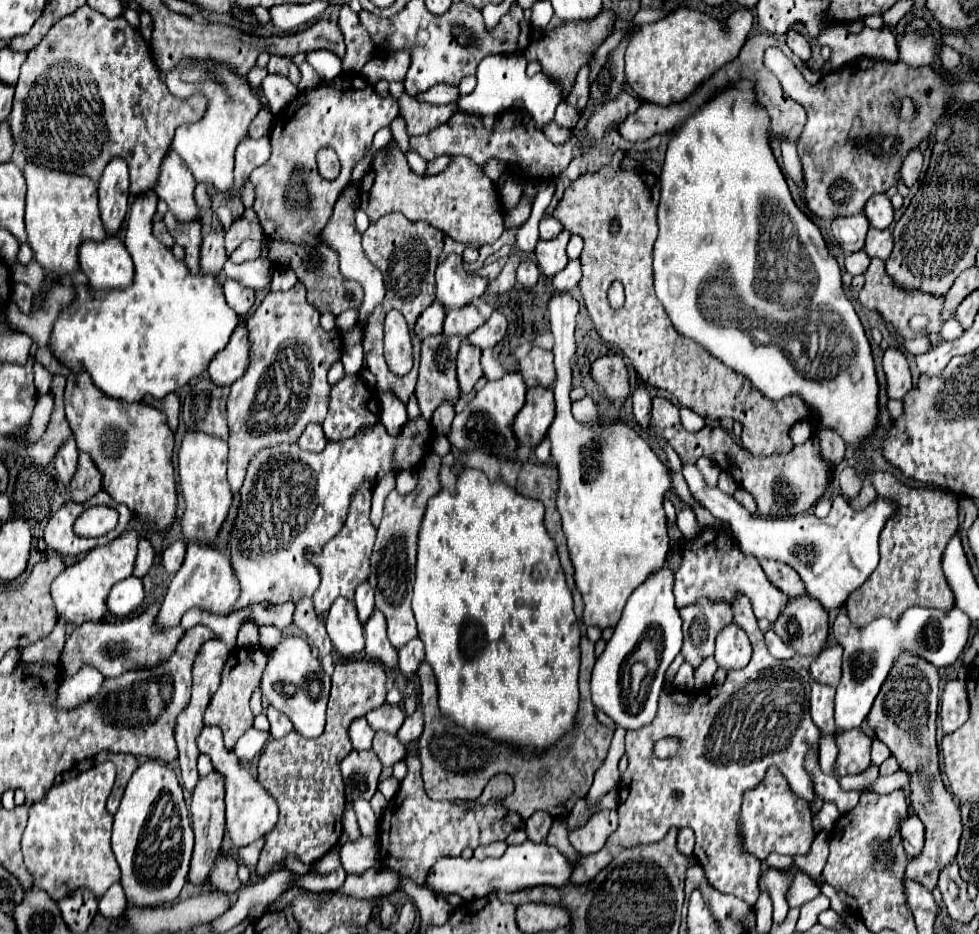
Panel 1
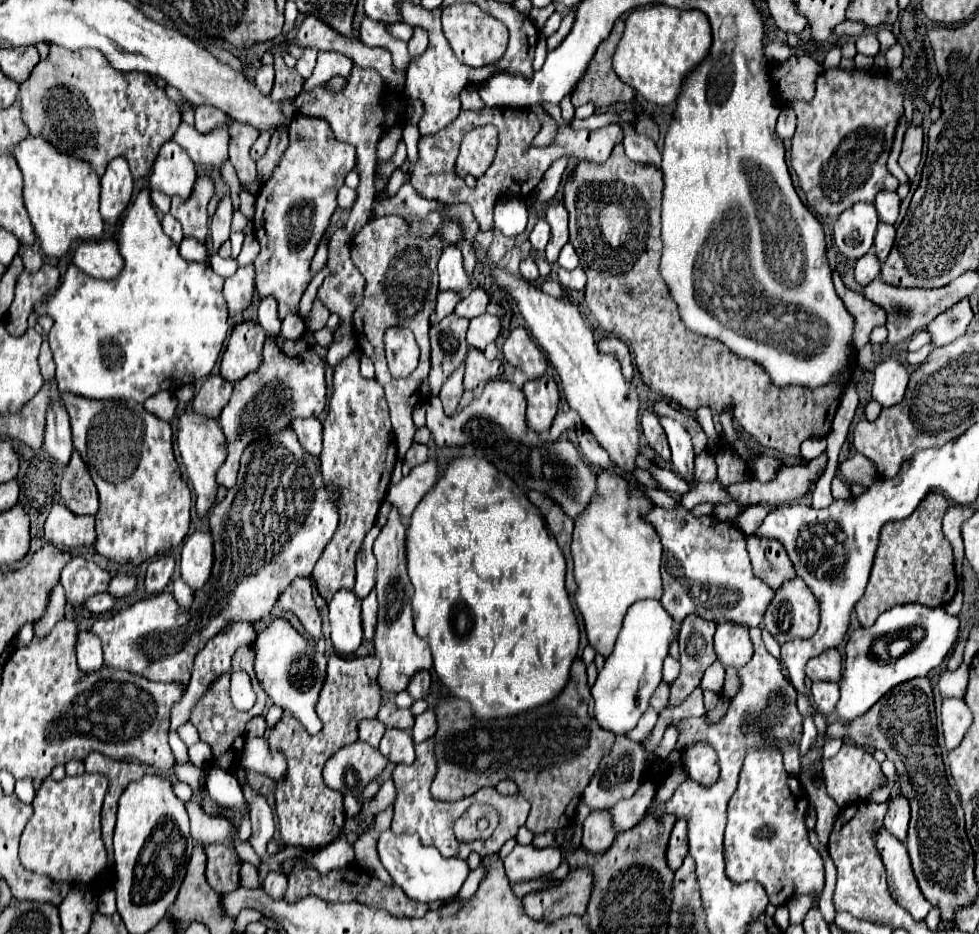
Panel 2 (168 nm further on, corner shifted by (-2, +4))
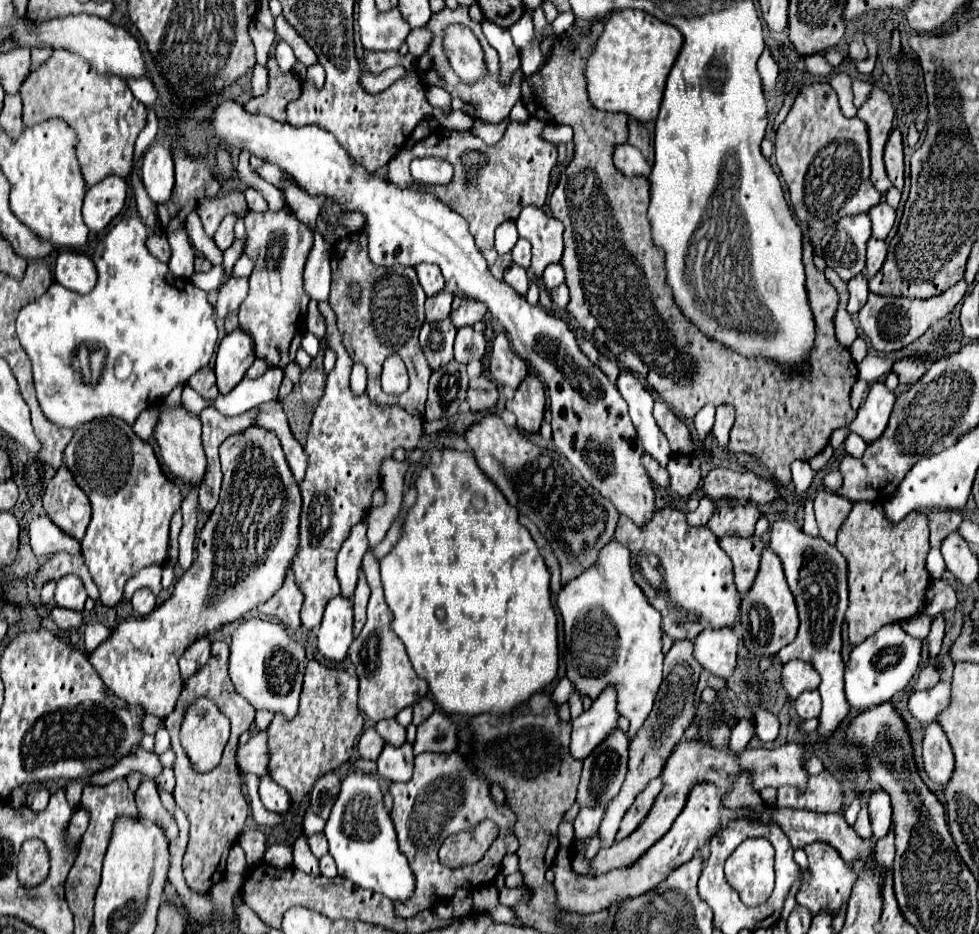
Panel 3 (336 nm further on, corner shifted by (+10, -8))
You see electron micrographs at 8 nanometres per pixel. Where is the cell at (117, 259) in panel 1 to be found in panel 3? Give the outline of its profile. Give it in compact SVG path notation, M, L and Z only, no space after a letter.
M62 251L56 259L54 277L60 285L76 293L88 293L98 281L98 271L88 255L76 251Z

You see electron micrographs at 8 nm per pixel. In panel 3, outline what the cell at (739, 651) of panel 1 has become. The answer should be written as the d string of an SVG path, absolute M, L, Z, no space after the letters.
M706 629L694 641L696 661L722 679L728 679L736 667L736 633L732 629Z

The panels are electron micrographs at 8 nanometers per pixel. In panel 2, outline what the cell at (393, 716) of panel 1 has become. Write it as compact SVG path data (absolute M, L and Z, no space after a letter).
M388 701L380 707L378 719L388 727L388 729L412 729L414 715L410 709L400 709L396 707L394 701Z

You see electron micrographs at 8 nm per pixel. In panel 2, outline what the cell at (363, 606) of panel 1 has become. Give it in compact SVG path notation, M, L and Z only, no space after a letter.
M372 527L368 531L368 535L364 537L364 543L360 547L360 553L356 557L356 585L354 585L354 593L364 599L372 587L374 587L374 573L376 573L376 559L372 555L372 543L378 537L380 527Z

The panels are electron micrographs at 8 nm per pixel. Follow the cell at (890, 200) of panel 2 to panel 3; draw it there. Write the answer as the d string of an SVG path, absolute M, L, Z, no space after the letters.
M878 203L868 211L868 217L872 221L872 237L886 239L886 235L890 233L890 229L894 225L896 211L886 203Z

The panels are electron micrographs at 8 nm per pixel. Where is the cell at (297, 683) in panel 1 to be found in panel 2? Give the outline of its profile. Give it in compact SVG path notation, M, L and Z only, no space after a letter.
M274 617L268 627L258 631L256 641L256 659L254 671L256 679L260 681L266 695L280 705L282 709L290 711L308 733L316 735L322 731L322 721L318 719L314 705L318 701L320 689L326 677L326 657L314 649L314 643L302 637L284 617Z

